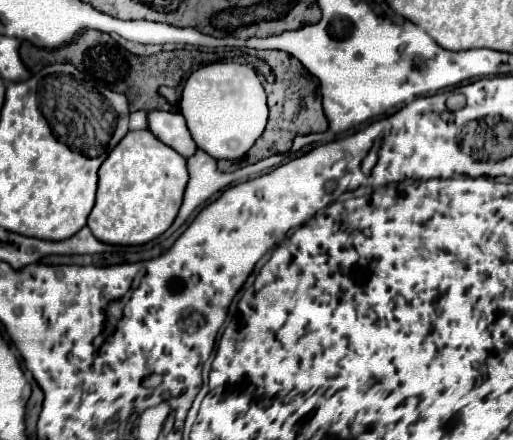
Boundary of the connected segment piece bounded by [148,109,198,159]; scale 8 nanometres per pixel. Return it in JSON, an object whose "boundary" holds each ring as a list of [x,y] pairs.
{"boundary":[[[148,111],[148,129],[168,147],[178,151],[182,157],[192,157],[196,153],[196,143],[190,137],[190,131],[180,113],[170,111]]]}

